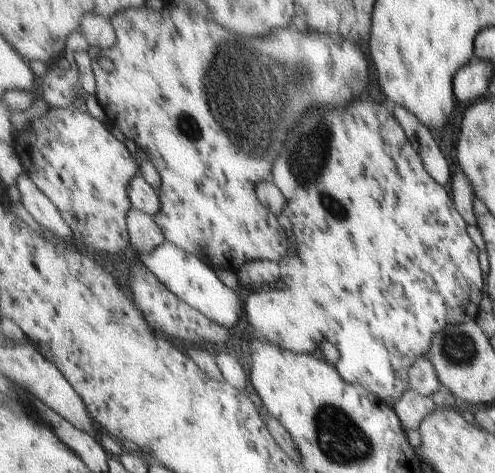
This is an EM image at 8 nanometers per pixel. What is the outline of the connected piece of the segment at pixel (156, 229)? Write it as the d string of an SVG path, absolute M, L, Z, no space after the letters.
M132 207L127 214L129 235L136 254L152 252L167 238L154 216Z

